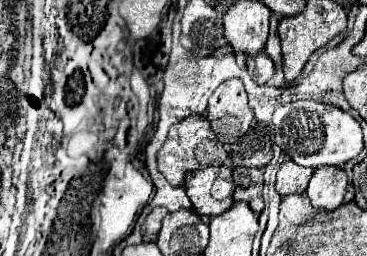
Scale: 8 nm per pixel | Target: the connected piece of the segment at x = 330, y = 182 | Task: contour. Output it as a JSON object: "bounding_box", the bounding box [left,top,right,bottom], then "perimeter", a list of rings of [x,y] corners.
{"bounding_box":[305,167,347,211],"perimeter":[[[319,167],[315,169],[305,193],[315,209],[333,211],[343,203],[345,189],[347,189],[347,173],[343,169]]]}

